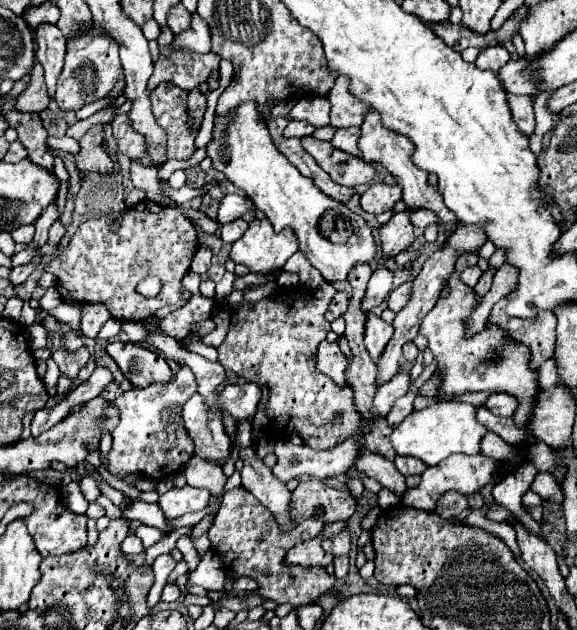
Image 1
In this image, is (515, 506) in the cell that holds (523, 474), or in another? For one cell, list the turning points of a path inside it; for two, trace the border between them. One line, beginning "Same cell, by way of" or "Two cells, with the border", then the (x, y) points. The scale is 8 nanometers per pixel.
Same cell, by way of (517, 490)

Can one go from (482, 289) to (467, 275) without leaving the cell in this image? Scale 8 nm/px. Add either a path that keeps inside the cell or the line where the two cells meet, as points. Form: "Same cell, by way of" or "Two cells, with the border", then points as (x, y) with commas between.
Two cells, with the border (474, 288), (483, 273)

